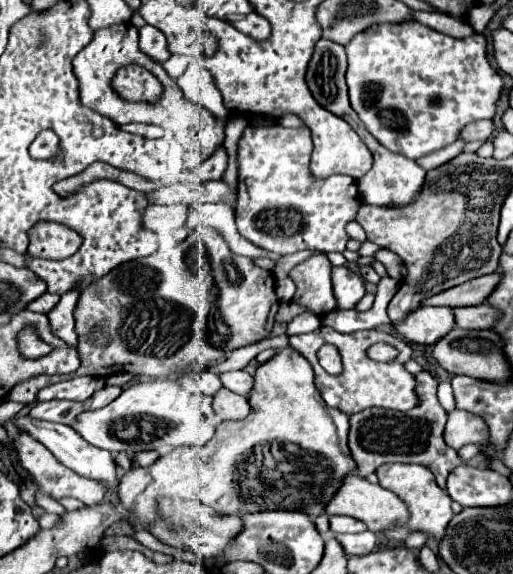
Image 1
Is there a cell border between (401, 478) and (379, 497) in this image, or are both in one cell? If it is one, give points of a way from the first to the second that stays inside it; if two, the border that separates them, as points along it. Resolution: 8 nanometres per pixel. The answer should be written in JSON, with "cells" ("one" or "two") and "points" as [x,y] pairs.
{"cells":"two","points":[[379,483],[382,488],[386,488],[386,490],[390,490],[390,492],[394,492],[396,496],[399,496],[403,503]]}

